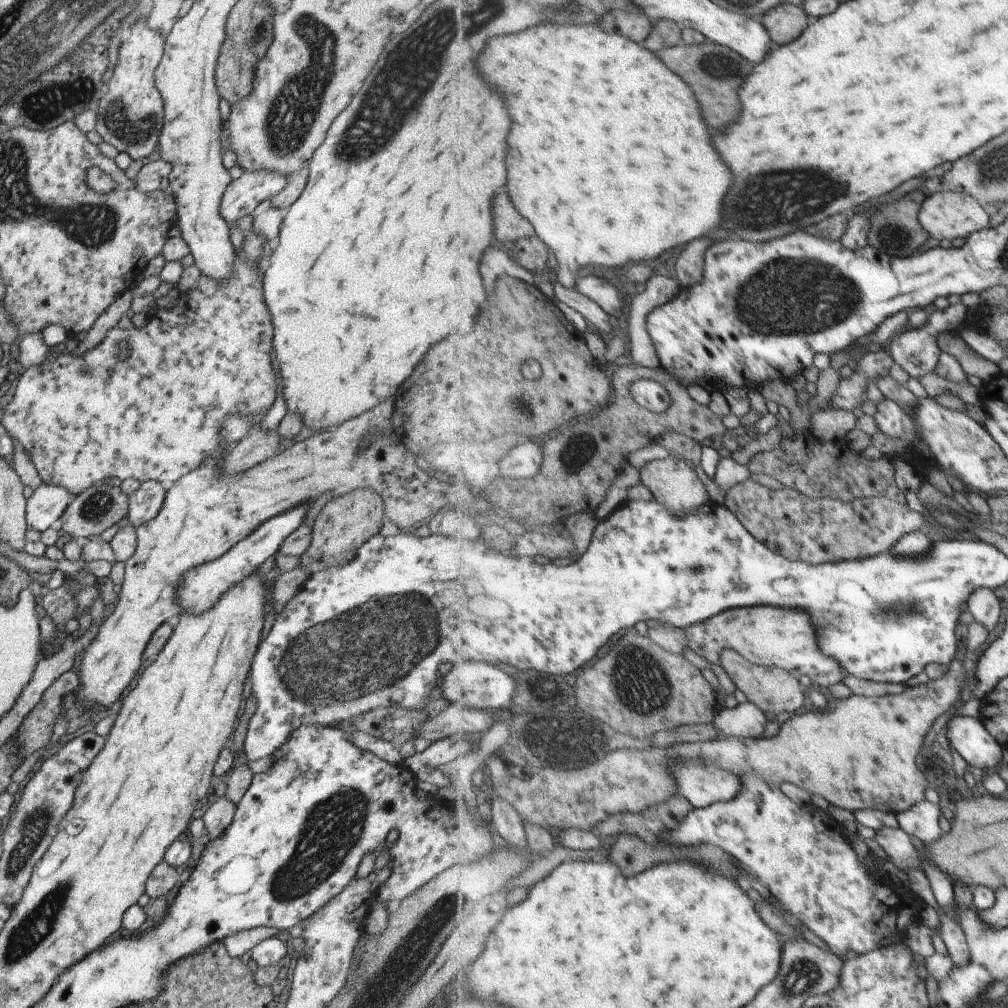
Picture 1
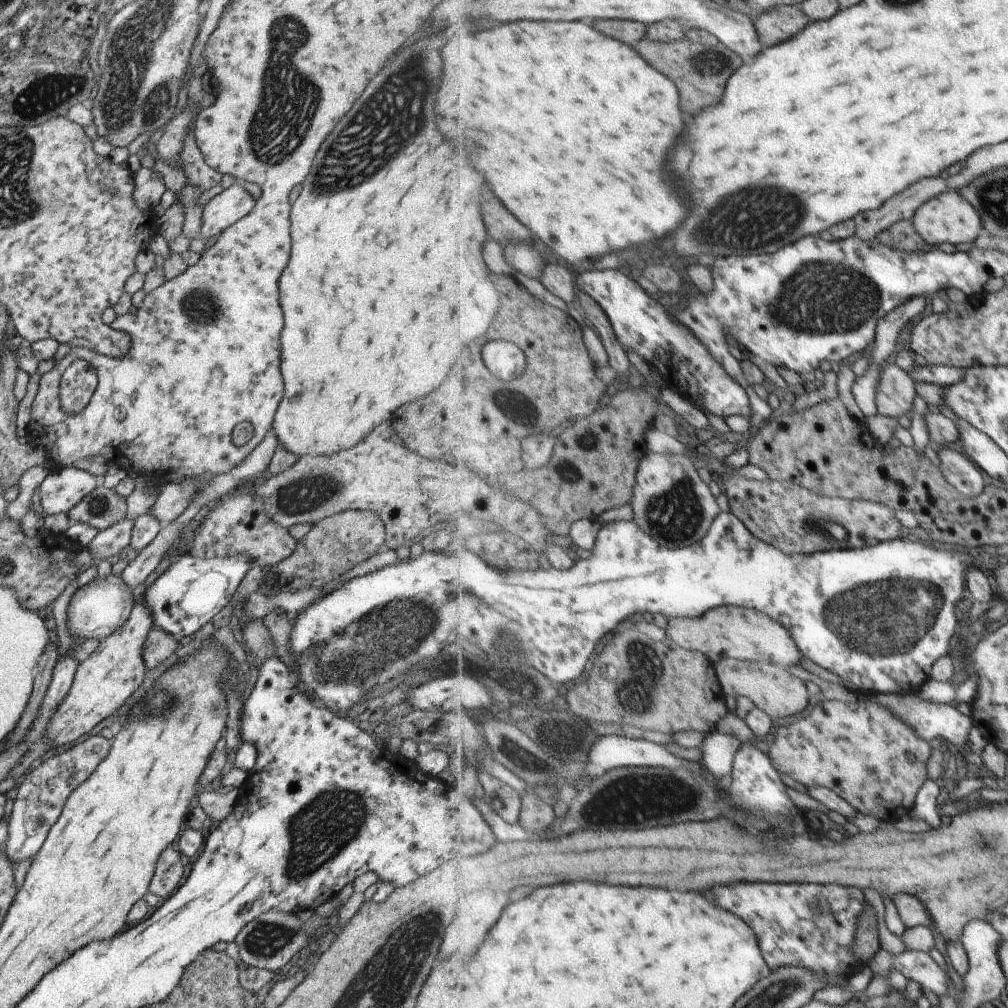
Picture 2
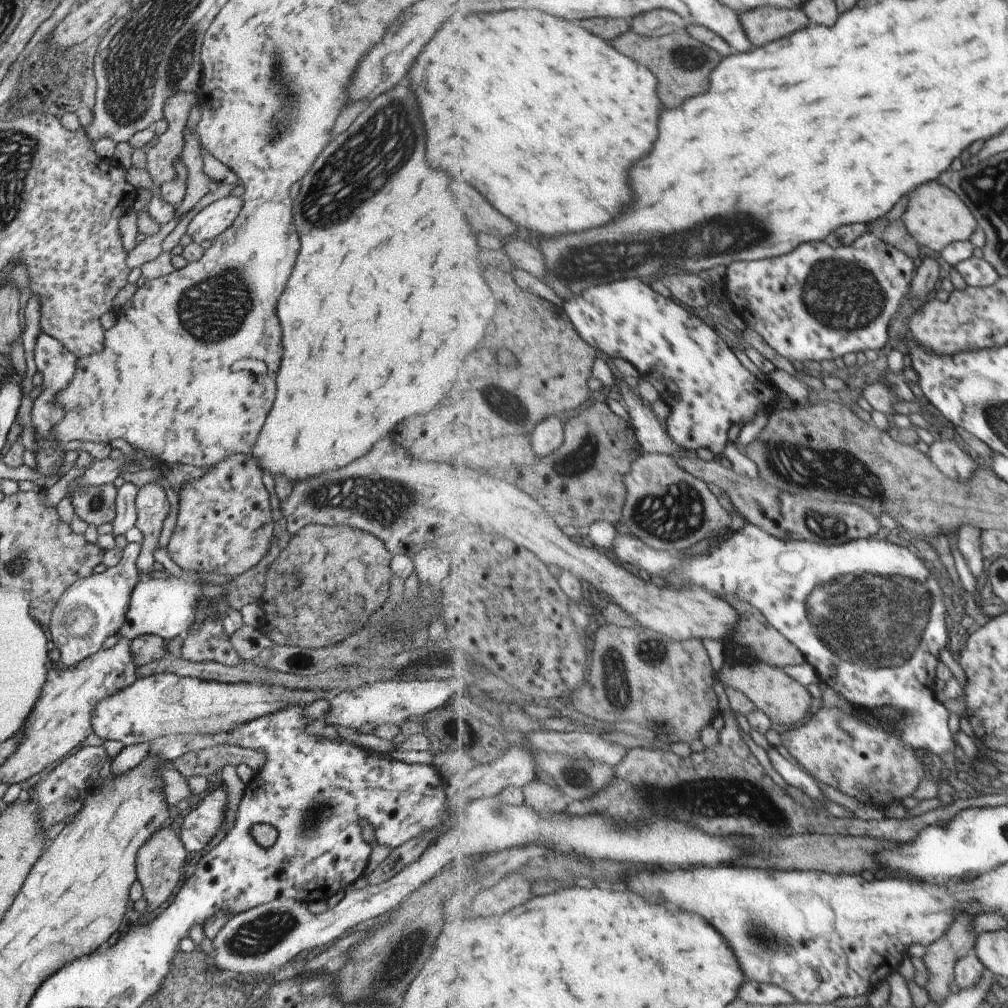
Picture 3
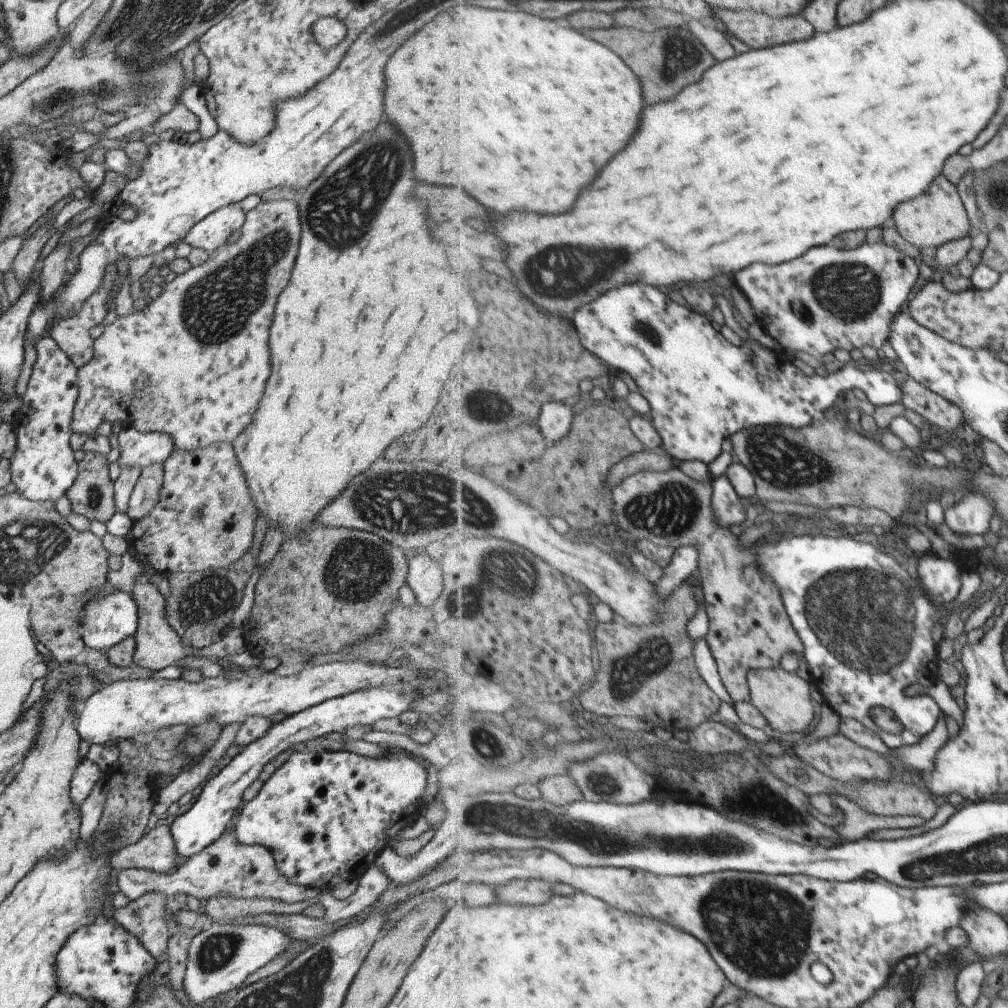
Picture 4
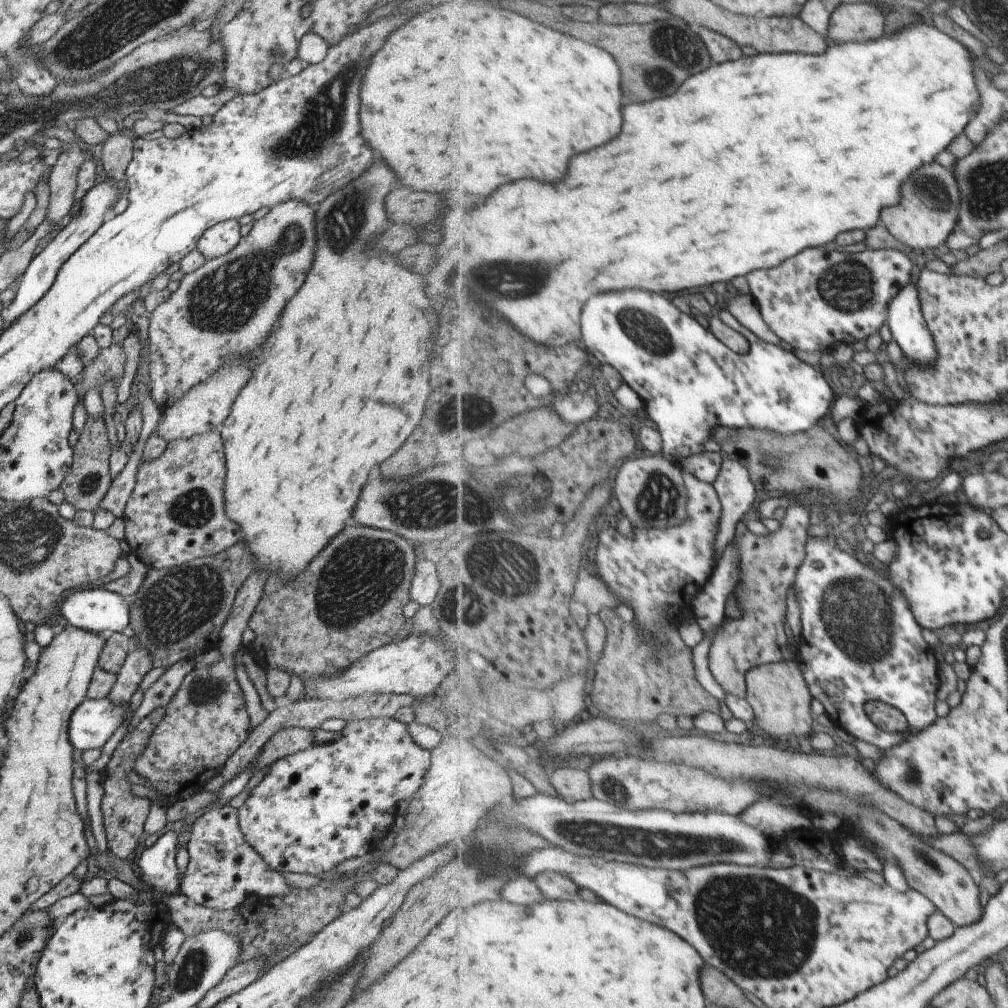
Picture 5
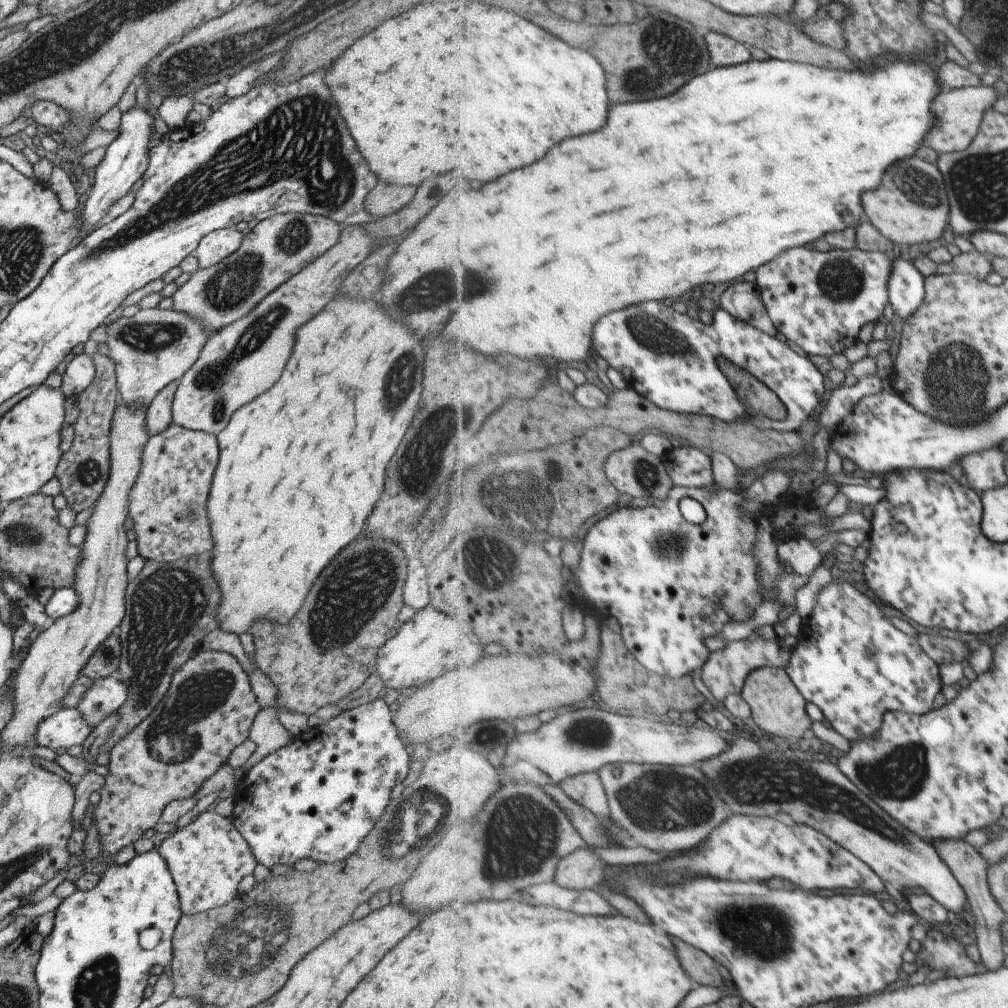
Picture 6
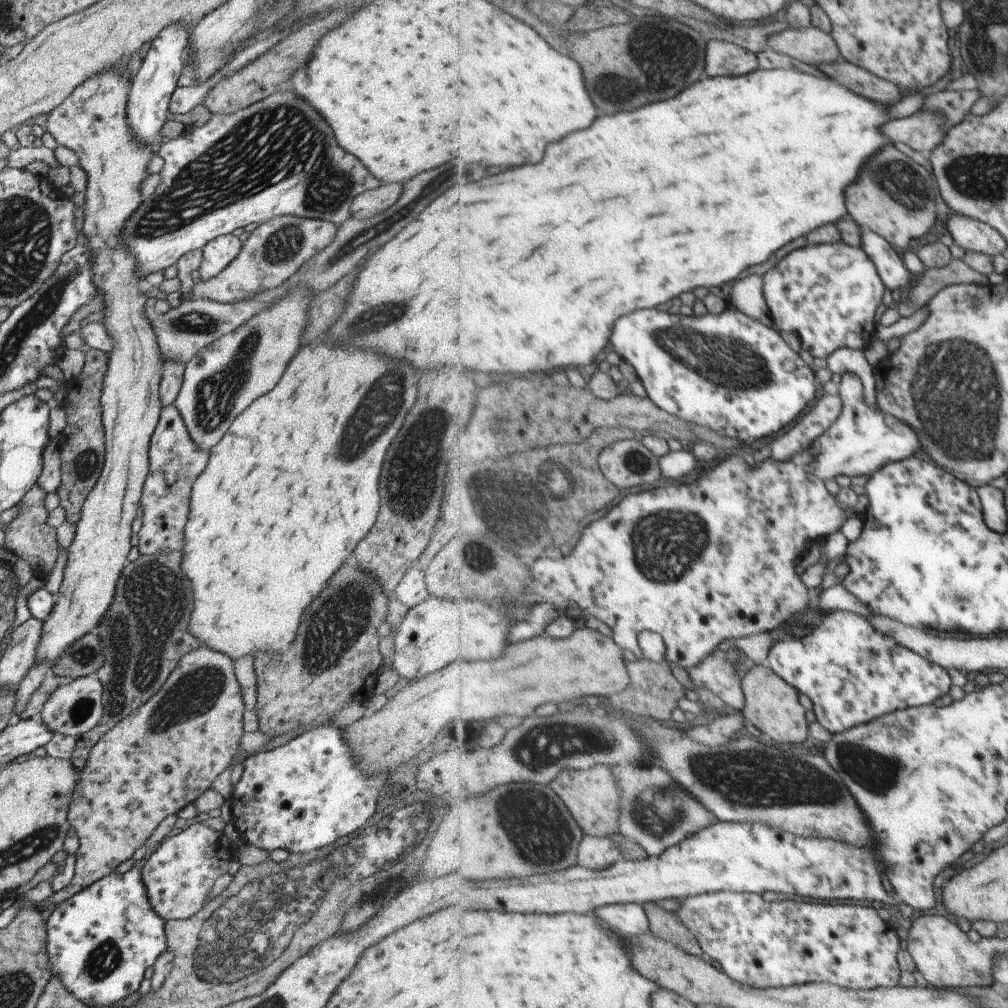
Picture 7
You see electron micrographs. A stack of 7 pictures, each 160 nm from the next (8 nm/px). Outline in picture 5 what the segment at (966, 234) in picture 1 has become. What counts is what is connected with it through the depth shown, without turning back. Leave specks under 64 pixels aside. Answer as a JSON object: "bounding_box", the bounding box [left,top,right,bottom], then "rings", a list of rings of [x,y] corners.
{"bounding_box":[882,161,962,249],"rings":[[[936,161],[920,167],[918,174],[907,180],[901,203],[886,208],[882,221],[894,237],[909,247],[935,249],[948,244],[952,233],[958,228],[962,202],[962,189],[955,172]]]}

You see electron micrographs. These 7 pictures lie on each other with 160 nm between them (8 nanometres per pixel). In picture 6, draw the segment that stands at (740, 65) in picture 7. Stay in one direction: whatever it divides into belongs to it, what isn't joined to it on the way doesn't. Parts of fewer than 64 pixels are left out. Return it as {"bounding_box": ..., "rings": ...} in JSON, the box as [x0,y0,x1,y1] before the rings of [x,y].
{"bounding_box":[704,31,754,66],"rings":[[[714,31],[704,32],[716,66],[738,66],[754,60],[753,49],[746,43]]]}

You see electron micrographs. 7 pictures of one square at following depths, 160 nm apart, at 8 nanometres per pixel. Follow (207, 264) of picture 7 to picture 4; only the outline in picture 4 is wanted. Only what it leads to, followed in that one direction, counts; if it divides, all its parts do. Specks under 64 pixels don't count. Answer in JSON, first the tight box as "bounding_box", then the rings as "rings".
{"bounding_box":[184,203,246,253],"rings":[[[238,203],[215,210],[188,231],[184,242],[211,253],[227,244],[232,232],[244,224],[246,216]]]}

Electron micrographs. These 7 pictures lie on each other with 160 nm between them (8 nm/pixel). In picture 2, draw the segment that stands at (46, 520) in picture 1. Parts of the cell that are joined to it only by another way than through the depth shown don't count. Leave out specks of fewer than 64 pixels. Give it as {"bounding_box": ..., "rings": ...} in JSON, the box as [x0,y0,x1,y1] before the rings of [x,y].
{"bounding_box":[40,466,100,515],"rings":[[[76,466],[54,472],[46,471],[40,484],[43,512],[47,515],[67,513],[100,485],[100,476]]]}

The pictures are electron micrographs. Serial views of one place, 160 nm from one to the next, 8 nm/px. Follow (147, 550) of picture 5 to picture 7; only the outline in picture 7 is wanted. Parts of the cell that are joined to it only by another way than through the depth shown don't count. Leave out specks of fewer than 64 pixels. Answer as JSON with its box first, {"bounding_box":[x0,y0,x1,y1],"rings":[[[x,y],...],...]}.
{"bounding_box":[137,402,209,555],"rings":[[[175,402],[164,405],[149,444],[149,473],[143,484],[140,499],[142,526],[138,533],[137,547],[141,555],[158,555],[182,550],[185,543],[183,532],[190,510],[191,488],[206,468],[208,459],[209,451],[196,446],[191,439]]]}

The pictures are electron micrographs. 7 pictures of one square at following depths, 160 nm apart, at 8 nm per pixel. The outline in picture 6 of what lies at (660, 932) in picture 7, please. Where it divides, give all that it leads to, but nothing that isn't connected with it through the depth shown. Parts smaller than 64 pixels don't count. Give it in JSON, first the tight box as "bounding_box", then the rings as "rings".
{"bounding_box":[672,936,726,987],"rings":[[[672,936],[676,940],[680,960],[684,968],[694,978],[696,986],[716,985],[717,987],[726,987],[724,985],[724,976],[718,970],[718,961],[712,958],[705,950],[694,946],[680,937]]]}

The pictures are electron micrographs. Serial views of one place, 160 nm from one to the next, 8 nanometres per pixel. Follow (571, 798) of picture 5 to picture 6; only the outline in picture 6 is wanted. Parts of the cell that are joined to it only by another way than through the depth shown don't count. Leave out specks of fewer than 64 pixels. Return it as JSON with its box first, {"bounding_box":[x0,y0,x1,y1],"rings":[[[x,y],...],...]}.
{"bounding_box":[559,772,612,819],"rings":[[[598,772],[582,773],[563,780],[559,786],[570,798],[595,812],[598,816],[610,819],[612,796],[608,796]]]}

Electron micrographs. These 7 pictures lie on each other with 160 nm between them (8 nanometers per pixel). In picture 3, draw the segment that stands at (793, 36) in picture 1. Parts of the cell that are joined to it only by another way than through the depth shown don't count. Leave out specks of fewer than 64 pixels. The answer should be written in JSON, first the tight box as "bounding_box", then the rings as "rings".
{"bounding_box":[740,7,812,46],"rings":[[[762,7],[740,16],[748,36],[756,46],[766,46],[774,40],[782,40],[784,36],[790,36],[812,24],[811,17],[804,8]]]}

